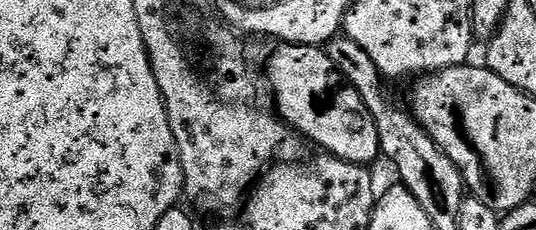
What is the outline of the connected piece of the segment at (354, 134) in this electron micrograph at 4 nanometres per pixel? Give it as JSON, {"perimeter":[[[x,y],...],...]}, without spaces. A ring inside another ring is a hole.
{"perimeter":[[[285,43],[277,46],[277,51],[268,59],[268,83],[272,86],[272,95],[276,98],[275,110],[293,132],[301,131],[312,143],[320,146],[321,152],[338,157],[342,161],[350,161],[361,165],[372,165],[382,152],[378,141],[378,128],[374,125],[374,117],[370,117],[370,109],[366,109],[366,101],[348,84],[340,74],[340,68],[330,61],[327,50],[323,46],[307,47],[301,43]]]}

